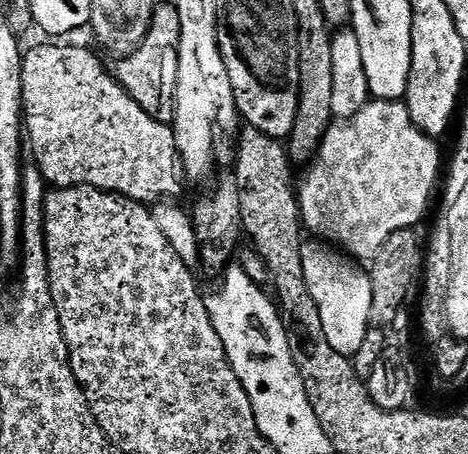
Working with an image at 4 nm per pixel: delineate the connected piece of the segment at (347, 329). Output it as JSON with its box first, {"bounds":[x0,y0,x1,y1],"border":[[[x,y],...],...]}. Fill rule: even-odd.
{"bounds":[302,239,372,358],"border":[[[321,239],[303,240],[302,258],[304,279],[308,279],[308,291],[312,291],[316,307],[320,307],[320,323],[328,343],[340,351],[340,355],[353,358],[371,327],[372,283],[369,272],[357,260]]]}

